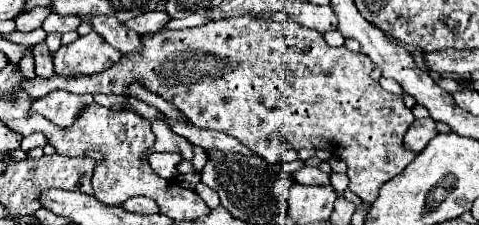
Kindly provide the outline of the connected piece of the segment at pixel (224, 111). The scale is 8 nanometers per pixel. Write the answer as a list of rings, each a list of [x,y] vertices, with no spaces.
[[[256,16],[226,18],[220,22],[208,22],[196,28],[162,30],[154,36],[142,38],[140,54],[126,54],[120,62],[112,64],[100,74],[76,74],[64,78],[54,74],[52,78],[32,78],[20,82],[20,88],[28,98],[38,100],[54,90],[66,90],[72,94],[128,94],[132,82],[144,84],[152,94],[174,102],[188,122],[198,128],[210,128],[224,132],[238,142],[244,142],[248,150],[258,154],[270,164],[282,162],[282,154],[288,148],[316,148],[328,150],[332,156],[348,164],[350,192],[362,202],[372,204],[384,182],[398,176],[416,154],[404,148],[404,134],[414,122],[414,114],[404,106],[402,96],[386,92],[376,80],[370,78],[372,60],[364,54],[348,52],[344,46],[332,48],[324,36],[316,30],[308,30],[296,22],[274,22]]]

